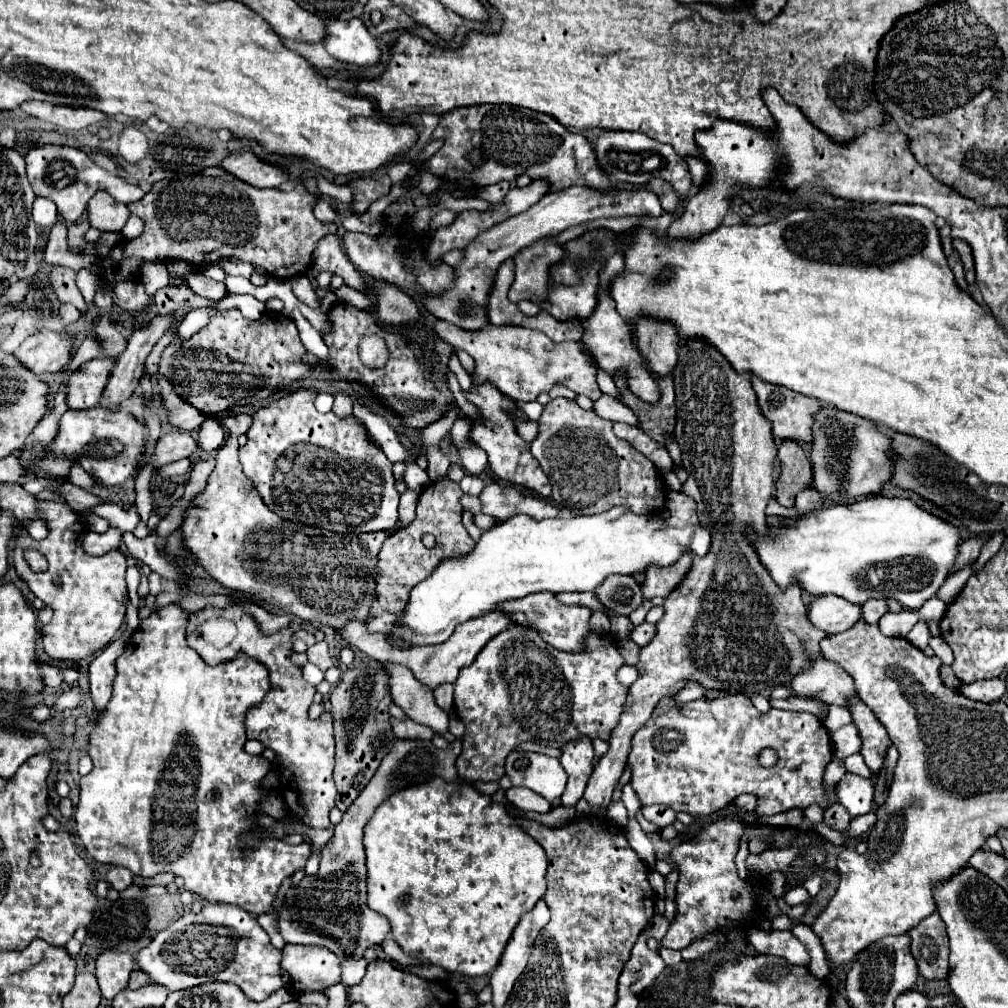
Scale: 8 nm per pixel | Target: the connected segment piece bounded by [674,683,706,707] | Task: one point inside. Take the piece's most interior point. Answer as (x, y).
(692, 691)

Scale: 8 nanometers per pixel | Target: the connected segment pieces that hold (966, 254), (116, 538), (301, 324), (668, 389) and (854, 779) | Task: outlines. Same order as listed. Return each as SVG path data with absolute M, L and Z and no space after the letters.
M954 239L952 245L954 245L954 249L956 249L958 255L960 255L960 261L962 261L962 265L964 265L964 277L966 277L968 285L974 285L976 279L974 279L974 259L972 259L972 249L970 249L970 245L968 245L966 241L962 241L962 239Z
M109 528L105 533L86 533L84 537L84 551L88 555L104 555L110 549L118 547L122 539L122 534L118 529Z
M292 309L290 317L292 317L292 321L296 323L296 327L298 327L298 331L300 331L300 339L302 339L302 343L304 343L304 347L306 347L310 353L314 353L316 357L328 359L328 347L324 345L320 333L306 321L306 317L304 317L298 309Z
M618 375L616 379L616 387L622 393L622 403L628 405L640 419L640 429L644 433L648 433L652 439L656 439L658 443L664 443L664 435L672 435L674 433L674 423L676 423L676 405L674 405L674 385L672 385L672 377L662 377L656 379L662 397L658 403L650 405L640 401L634 393L628 391L626 381L622 375Z
M846 773L842 777L842 781L836 787L840 803L846 807L846 811L850 813L850 817L858 817L858 815L866 815L870 811L872 805L872 783L870 779L858 777L854 773Z

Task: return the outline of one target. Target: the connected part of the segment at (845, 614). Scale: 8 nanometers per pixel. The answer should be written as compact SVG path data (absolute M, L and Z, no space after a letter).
M824 595L810 605L808 619L814 627L834 635L858 623L862 619L862 607L846 603L846 599L840 599L836 595Z

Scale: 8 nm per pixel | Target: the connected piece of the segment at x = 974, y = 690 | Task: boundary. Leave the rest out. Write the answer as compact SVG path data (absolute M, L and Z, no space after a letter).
M1000 677L988 679L988 681L978 681L972 685L962 685L960 693L970 697L970 699L980 699L980 701L998 701L1006 693L1006 681Z

